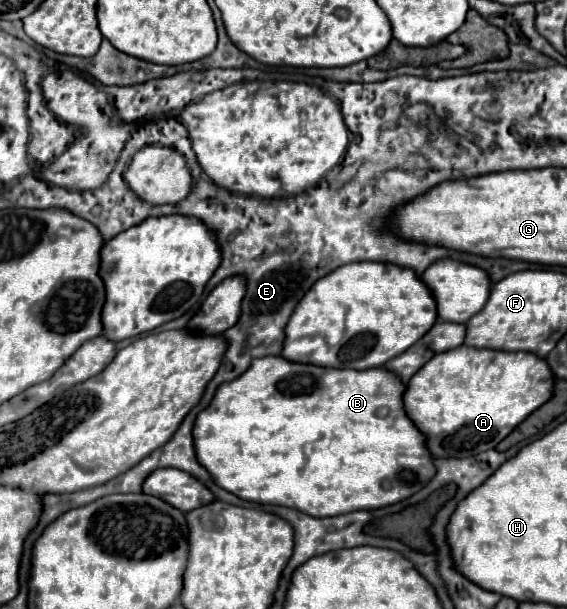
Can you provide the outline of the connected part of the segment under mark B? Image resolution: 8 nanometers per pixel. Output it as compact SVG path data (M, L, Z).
M268 356L268 358L256 358L252 366L240 374L238 378L224 382L218 386L212 402L208 408L204 408L194 422L194 446L196 446L196 458L198 462L210 472L212 480L236 494L242 500L256 502L256 504L274 504L274 506L286 506L286 508L296 508L304 514L310 516L338 516L344 512L354 512L354 510L372 510L380 506L388 506L394 502L400 502L412 494L416 494L434 474L432 466L432 456L426 450L424 436L416 430L412 420L406 416L402 408L402 394L404 386L396 382L396 376L388 374L384 368L368 368L368 370L336 370L336 368L320 368L312 364L296 364L288 362L282 356Z

